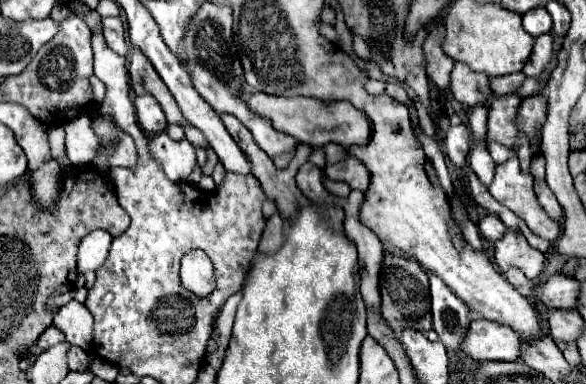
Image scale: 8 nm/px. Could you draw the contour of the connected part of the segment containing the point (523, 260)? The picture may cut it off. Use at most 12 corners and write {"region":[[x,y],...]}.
{"region":[[508,228],[494,244],[494,262],[534,280],[544,254],[528,244],[520,230]]}

